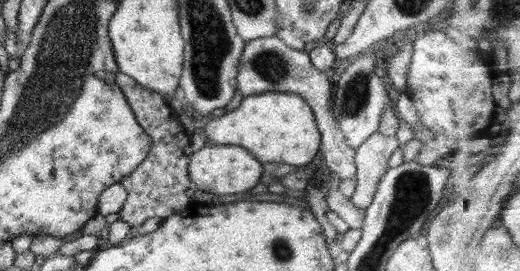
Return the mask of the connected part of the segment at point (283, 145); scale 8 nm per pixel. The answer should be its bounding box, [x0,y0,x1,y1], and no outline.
[202,91,321,166]

